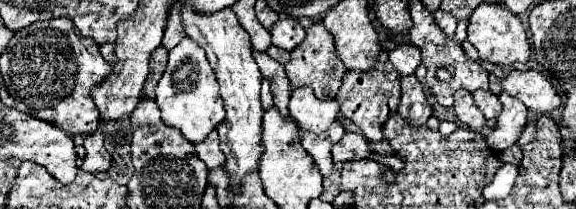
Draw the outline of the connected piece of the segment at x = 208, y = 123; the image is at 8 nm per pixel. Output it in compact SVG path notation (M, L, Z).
M187 35L169 51L169 63L161 81L157 83L155 101L159 103L161 119L167 125L177 127L191 143L203 141L225 117L219 85L211 65L207 63L205 51Z

